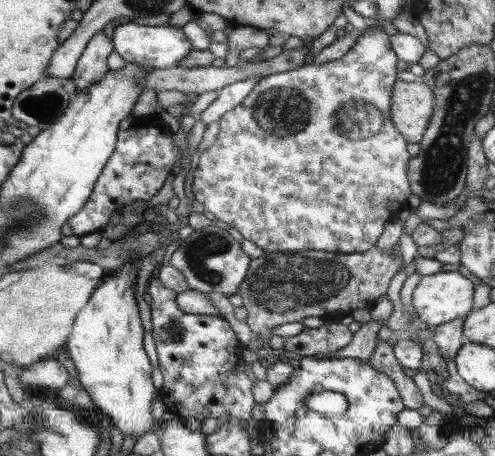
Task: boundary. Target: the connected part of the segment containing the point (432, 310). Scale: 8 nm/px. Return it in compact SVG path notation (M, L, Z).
M438 272L423 276L417 288L413 292L412 306L416 310L419 320L438 326L449 323L458 317L467 316L472 310L472 300L474 300L474 284L457 272Z

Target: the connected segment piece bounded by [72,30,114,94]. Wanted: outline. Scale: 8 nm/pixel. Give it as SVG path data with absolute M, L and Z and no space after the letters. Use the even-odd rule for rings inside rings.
M103 30L90 39L72 74L76 85L74 94L100 81L110 71L107 58L112 52L114 52L114 44Z

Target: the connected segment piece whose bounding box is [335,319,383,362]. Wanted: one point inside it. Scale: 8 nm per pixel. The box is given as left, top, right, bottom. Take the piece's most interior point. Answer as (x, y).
(362, 345)

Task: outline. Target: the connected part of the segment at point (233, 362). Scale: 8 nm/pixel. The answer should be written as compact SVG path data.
M156 272L147 293L152 296L152 334L164 379L159 398L167 412L182 420L195 418L201 424L206 418L218 419L220 416L250 420L254 410L252 382L246 378L244 370L236 368L240 344L230 324L218 315L181 312L177 304L178 294L162 285Z

